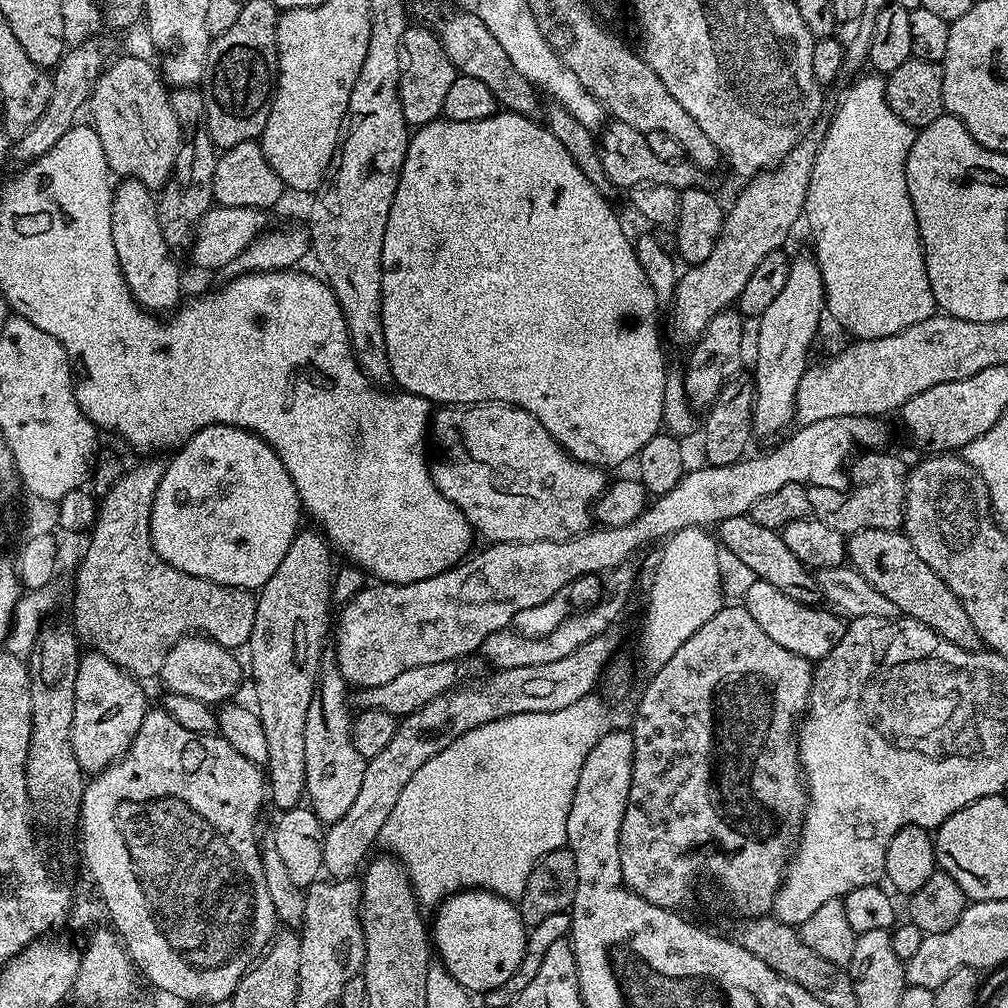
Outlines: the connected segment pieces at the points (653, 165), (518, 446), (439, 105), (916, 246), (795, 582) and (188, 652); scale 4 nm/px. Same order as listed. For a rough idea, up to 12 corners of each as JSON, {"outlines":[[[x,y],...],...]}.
{"outlines":[[[620,120],[598,136],[613,189],[639,184],[677,190],[701,183],[687,159],[662,162],[645,133]],[[511,404],[440,406],[438,490],[494,544],[589,531],[605,469]],[[409,27],[402,114],[409,126],[443,113],[458,75],[439,35]],[[861,75],[803,214],[856,340],[938,312],[906,186],[917,129]],[[751,515],[718,526],[757,580],[786,598],[821,603],[816,572],[786,546],[775,528]],[[189,634],[162,662],[167,691],[211,706],[246,672],[235,651]]]}

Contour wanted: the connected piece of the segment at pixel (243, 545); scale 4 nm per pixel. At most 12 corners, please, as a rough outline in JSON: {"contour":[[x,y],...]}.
{"contour":[[206,425],[167,461],[167,564],[263,588],[302,509],[256,433]]}

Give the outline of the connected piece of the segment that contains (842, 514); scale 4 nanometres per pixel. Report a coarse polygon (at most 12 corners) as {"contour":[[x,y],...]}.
{"contour":[[865,451],[850,487],[808,488],[812,516],[845,534],[899,529],[909,471]]}

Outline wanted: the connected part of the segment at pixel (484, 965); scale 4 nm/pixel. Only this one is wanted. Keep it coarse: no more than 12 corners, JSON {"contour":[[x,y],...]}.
{"contour":[[454,892],[430,928],[439,963],[470,994],[522,966],[513,901]]}

